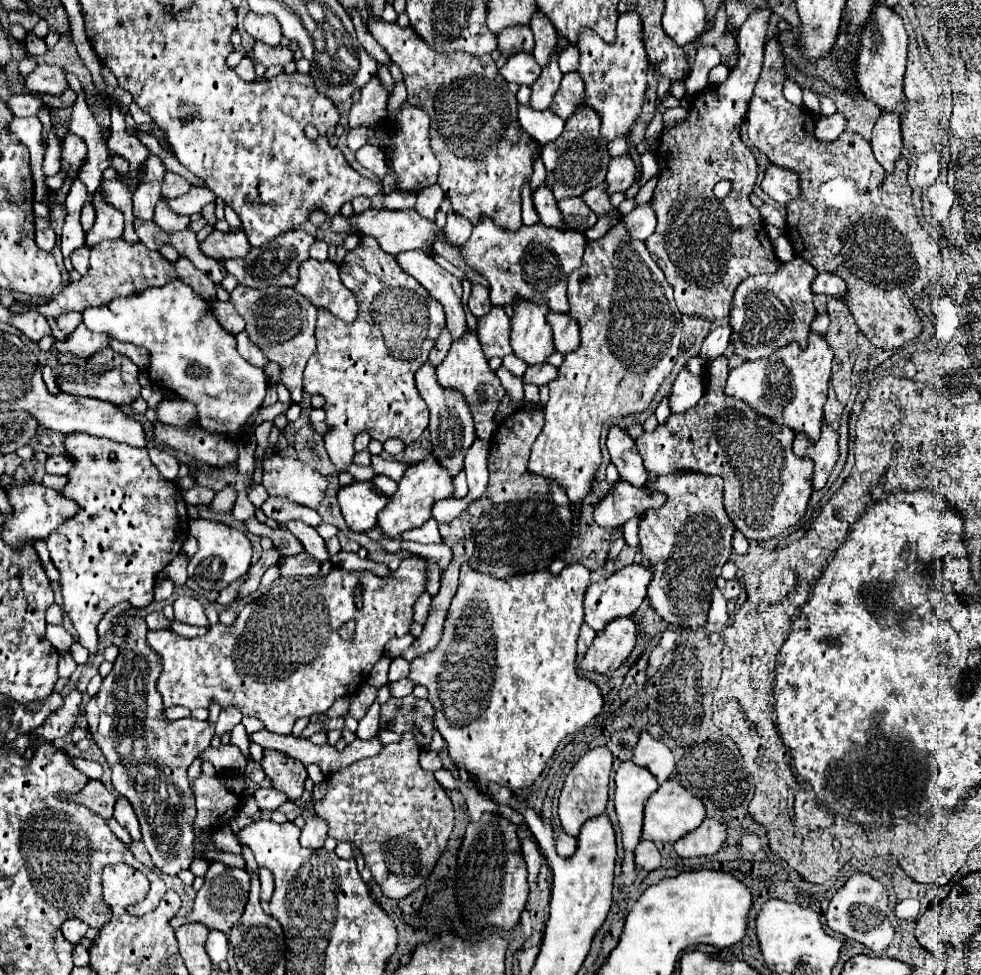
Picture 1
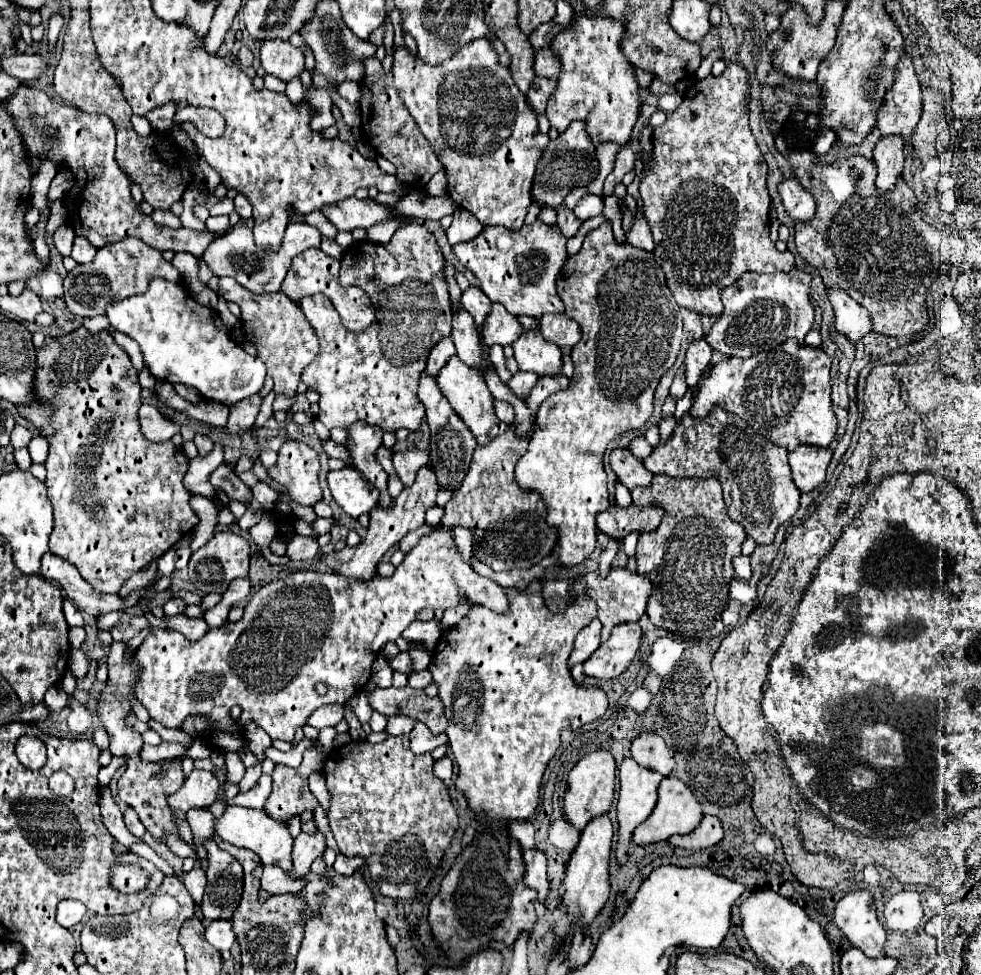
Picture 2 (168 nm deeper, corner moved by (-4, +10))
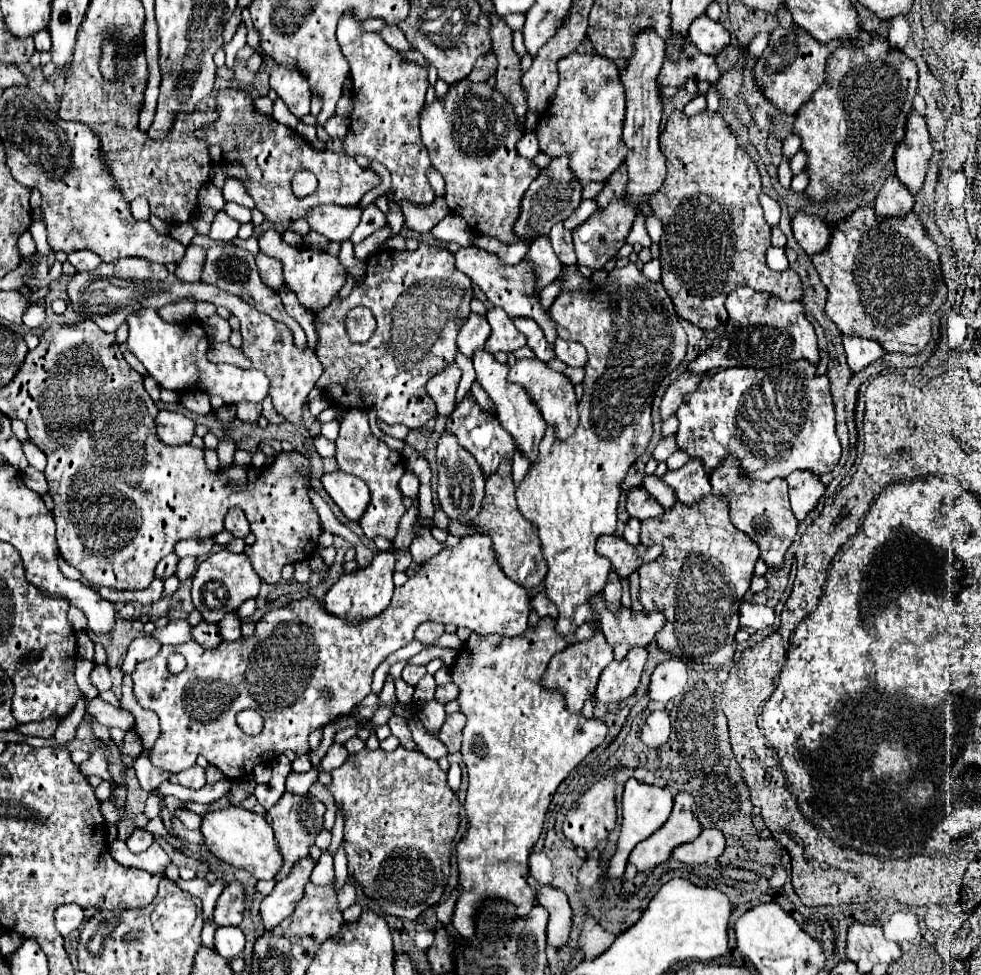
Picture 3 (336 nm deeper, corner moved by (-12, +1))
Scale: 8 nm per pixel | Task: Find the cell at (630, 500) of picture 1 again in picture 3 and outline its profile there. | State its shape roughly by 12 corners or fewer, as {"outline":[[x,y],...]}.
{"outline":[[604,535],[596,553],[612,563],[620,579],[642,563],[658,559],[660,545],[632,547],[620,537]]}

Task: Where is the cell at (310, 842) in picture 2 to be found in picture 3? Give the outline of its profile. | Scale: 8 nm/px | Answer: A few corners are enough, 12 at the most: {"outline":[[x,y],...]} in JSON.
{"outline":[[302,859],[260,903],[264,931],[292,915],[314,861]]}

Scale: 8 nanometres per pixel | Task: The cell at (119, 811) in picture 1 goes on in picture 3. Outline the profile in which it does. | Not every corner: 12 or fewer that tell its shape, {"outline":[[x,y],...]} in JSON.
{"outline":[[136,829],[126,845],[132,853],[146,851],[154,835]]}

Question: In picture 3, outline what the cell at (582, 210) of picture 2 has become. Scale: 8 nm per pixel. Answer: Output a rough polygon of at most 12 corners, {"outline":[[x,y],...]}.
{"outline":[[592,199],[582,201],[566,221],[570,231],[598,209]]}

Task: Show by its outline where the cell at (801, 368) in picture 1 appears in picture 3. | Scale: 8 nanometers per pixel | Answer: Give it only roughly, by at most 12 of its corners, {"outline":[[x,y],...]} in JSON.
{"outline":[[804,359],[704,375],[676,447],[756,481],[842,453],[828,377]]}

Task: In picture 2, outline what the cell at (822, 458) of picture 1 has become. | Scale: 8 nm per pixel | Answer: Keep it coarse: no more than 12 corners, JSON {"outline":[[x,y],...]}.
{"outline":[[832,450],[788,454],[794,482],[810,492],[826,478]]}

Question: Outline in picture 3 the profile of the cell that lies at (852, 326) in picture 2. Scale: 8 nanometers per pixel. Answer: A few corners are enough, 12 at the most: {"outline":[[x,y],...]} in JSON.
{"outline":[[846,337],[846,361],[852,373],[884,355],[872,339]]}

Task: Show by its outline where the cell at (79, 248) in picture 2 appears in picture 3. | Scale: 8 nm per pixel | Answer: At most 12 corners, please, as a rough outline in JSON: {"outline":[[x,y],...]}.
{"outline":[[74,251],[68,261],[76,271],[92,271],[100,259],[92,251]]}

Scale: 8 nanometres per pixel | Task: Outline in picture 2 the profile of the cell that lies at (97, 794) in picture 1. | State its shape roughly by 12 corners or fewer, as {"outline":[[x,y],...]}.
{"outline":[[108,788],[98,806],[108,832],[124,846],[140,842],[124,826],[122,812]]}

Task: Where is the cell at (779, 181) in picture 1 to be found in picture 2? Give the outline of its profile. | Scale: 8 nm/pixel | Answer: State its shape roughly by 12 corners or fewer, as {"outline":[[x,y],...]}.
{"outline":[[784,178],[778,194],[794,220],[810,220],[816,200],[796,178]]}

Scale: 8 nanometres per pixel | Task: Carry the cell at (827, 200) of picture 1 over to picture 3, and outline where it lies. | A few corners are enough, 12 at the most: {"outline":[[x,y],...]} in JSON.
{"outline":[[914,213],[812,257],[842,335],[920,353],[948,289]]}

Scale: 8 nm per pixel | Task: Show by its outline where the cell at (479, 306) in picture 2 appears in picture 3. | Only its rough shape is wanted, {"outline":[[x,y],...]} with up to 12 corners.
{"outline":[[470,315],[458,333],[458,351],[472,359],[490,335],[486,317]]}

